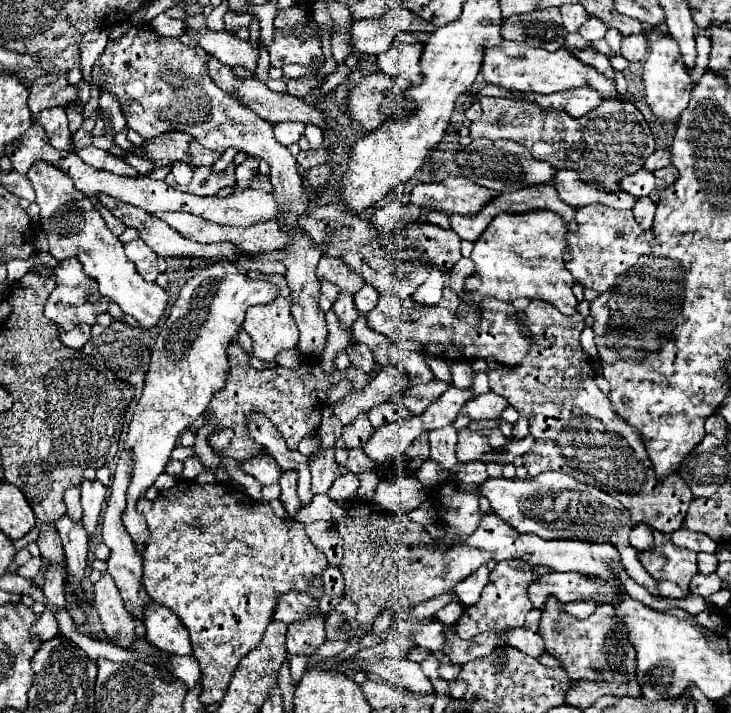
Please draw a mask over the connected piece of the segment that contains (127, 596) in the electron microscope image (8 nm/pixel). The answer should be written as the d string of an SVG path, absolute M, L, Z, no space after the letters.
M124 454L120 456L118 460L118 466L116 466L116 474L114 474L114 480L112 480L112 486L110 486L110 498L108 498L108 506L106 506L106 512L104 512L104 522L102 522L102 536L104 536L104 544L112 550L110 552L110 558L108 558L108 574L112 576L120 596L122 596L122 602L124 602L124 608L136 618L136 620L144 620L144 608L150 604L150 596L144 592L142 588L142 558L140 554L136 552L134 548L134 542L132 538L126 534L124 530L124 524L122 524L122 512L126 508L126 488L128 488L128 480L130 480L130 456Z

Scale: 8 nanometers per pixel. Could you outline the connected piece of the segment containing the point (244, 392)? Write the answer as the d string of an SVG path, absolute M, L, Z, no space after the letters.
M232 342L228 346L228 378L222 390L218 390L210 402L210 408L206 410L204 418L208 422L214 424L214 430L222 430L222 428L234 428L234 440L230 442L230 448L226 448L226 452L218 452L218 456L230 456L236 460L248 460L252 456L258 456L264 452L264 448L260 444L256 444L250 434L248 434L248 416L254 412L262 412L268 416L268 420L272 420L272 424L280 430L280 434L284 436L284 440L288 442L290 450L296 450L298 442L304 436L314 434L320 428L320 414L322 408L326 406L326 392L338 384L340 380L348 380L352 384L354 390L366 386L366 382L370 382L370 376L366 376L360 368L356 366L348 366L344 372L334 370L332 374L326 374L322 370L320 358L316 356L304 356L300 366L296 368L268 368L268 370L256 370L244 348L238 342Z

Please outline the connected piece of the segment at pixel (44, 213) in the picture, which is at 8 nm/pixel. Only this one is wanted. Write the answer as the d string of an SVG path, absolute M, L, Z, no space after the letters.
M36 164L26 176L36 192L36 204L40 206L40 226L48 236L50 254L56 260L78 258L84 274L98 282L102 296L116 302L122 312L138 320L142 328L152 330L164 316L170 298L156 282L146 282L136 272L134 264L126 258L124 244L106 228L104 218L94 210L90 198L78 192L72 180L52 164Z

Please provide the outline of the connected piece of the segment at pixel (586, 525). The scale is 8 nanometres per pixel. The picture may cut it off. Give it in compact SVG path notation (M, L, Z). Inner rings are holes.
M542 472L538 476L514 480L488 478L476 486L476 492L490 502L494 514L498 514L502 520L506 520L506 524L510 524L522 534L536 534L544 540L576 538L586 542L608 542L616 546L628 576L640 586L644 586L654 598L662 598L662 594L658 592L658 582L648 572L644 572L634 548L630 548L630 514L618 504L618 500L604 494L602 490L580 484L578 480L562 472Z

